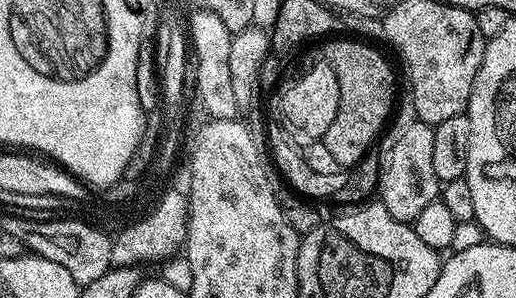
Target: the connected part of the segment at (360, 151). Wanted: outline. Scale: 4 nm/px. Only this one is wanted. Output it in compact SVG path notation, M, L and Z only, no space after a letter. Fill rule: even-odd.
M337 39L324 42L323 57L335 71L335 79L339 79L339 112L335 114L331 127L327 127L327 135L323 140L337 163L352 167L359 164L378 144L386 128L384 125L389 121L389 112L393 109L397 81L393 78L388 59L375 46L365 41L333 40Z

